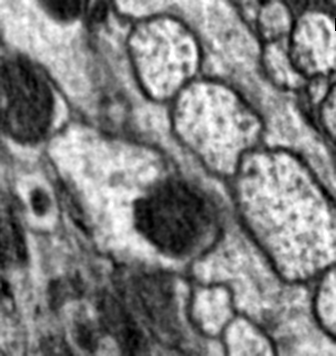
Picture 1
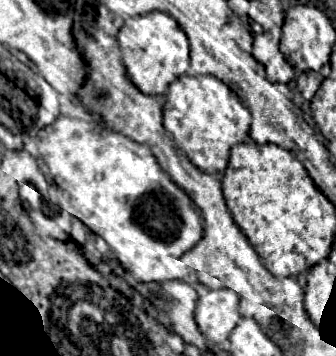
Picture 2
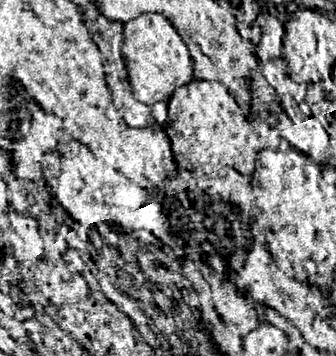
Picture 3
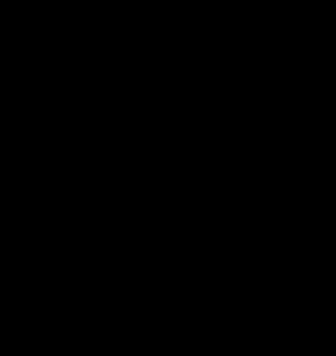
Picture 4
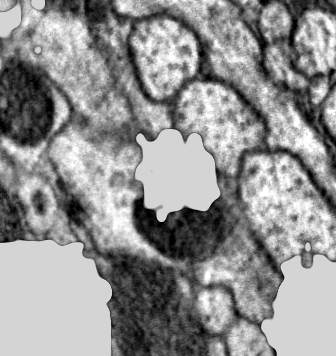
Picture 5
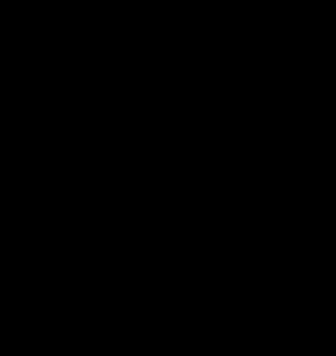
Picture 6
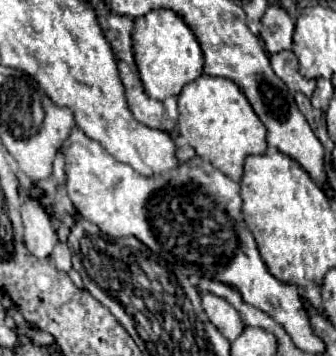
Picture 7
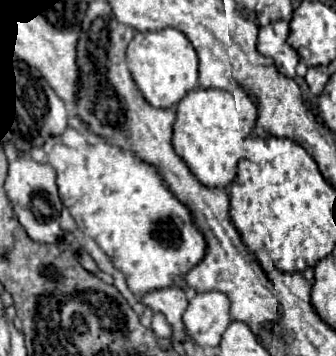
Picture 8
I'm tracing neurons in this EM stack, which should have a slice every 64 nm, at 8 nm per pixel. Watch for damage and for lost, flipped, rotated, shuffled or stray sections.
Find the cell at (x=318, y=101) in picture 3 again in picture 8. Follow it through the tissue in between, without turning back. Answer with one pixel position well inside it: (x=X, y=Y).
(x=317, y=78)

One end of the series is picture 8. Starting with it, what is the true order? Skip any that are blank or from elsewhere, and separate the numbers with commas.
8, 2, 1, 5, 7, 3

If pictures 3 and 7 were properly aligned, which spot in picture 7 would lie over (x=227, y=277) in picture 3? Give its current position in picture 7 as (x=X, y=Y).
(x=216, y=282)

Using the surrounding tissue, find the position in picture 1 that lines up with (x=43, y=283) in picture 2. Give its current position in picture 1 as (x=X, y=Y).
(x=34, y=278)

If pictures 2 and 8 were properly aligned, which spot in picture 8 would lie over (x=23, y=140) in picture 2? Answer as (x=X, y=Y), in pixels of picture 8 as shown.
(x=33, y=155)

